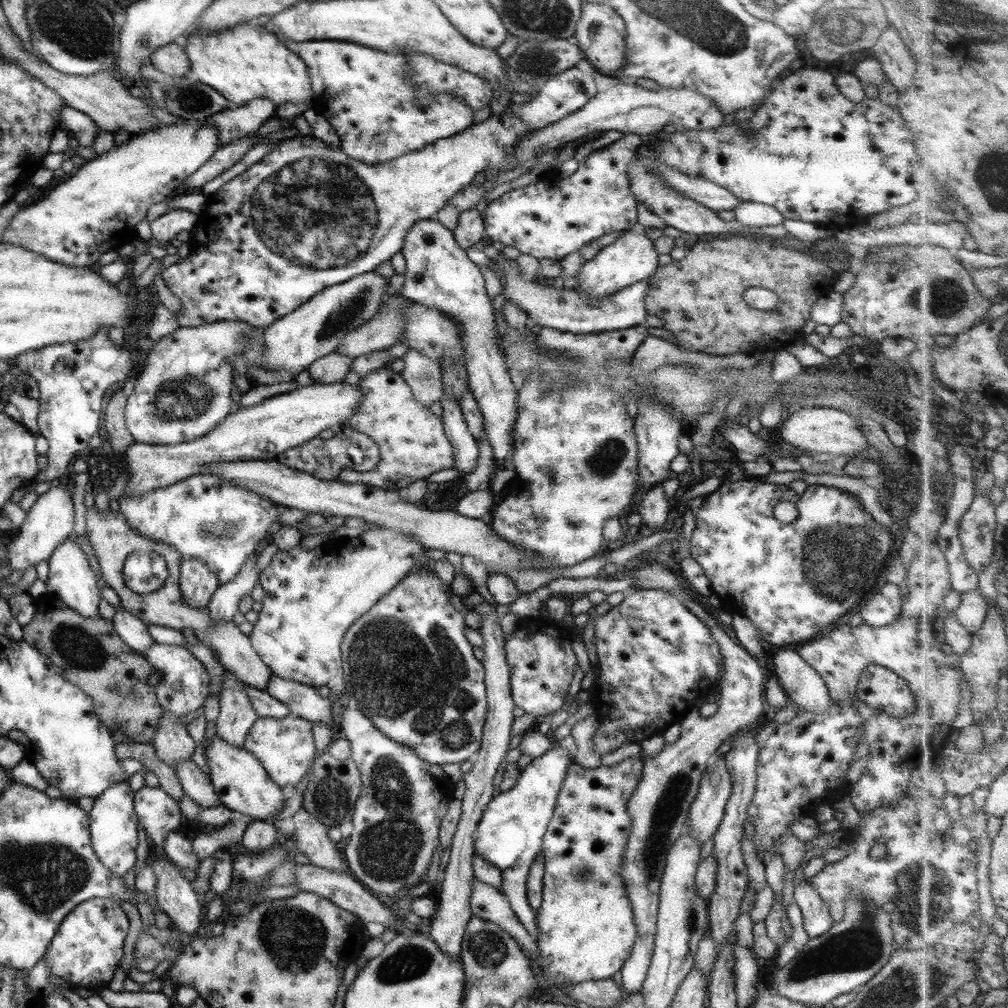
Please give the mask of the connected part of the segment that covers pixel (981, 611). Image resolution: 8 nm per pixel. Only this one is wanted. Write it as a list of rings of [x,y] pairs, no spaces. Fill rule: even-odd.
[[[970,591],[963,594],[963,604],[957,609],[956,616],[973,635],[977,634],[986,623],[990,604],[982,591]]]

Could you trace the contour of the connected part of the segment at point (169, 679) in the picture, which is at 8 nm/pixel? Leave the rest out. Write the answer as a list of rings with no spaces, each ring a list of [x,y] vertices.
[[[155,642],[151,648],[148,648],[144,658],[160,675],[155,693],[162,710],[168,709],[174,715],[185,717],[188,712],[196,712],[198,708],[204,706],[208,699],[210,675],[204,664],[201,664],[192,652],[183,646]]]

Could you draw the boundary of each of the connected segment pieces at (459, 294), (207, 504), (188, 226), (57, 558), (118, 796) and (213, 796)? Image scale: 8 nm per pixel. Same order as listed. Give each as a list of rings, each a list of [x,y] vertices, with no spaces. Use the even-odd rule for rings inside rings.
[[[436,219],[420,220],[412,226],[405,236],[401,252],[406,260],[405,284],[397,293],[412,302],[436,308],[460,324],[469,388],[480,405],[483,428],[494,451],[494,459],[507,466],[512,456],[510,440],[514,440],[518,418],[518,384],[508,374],[504,351],[498,345],[496,326],[500,318],[485,290],[482,272],[458,246],[454,233]]]
[[[204,472],[140,495],[124,495],[119,499],[119,508],[124,513],[128,525],[134,531],[138,531],[142,537],[176,548],[176,551],[182,555],[182,560],[188,557],[202,559],[208,565],[208,569],[218,577],[219,586],[229,584],[244,567],[246,559],[254,553],[261,552],[269,541],[271,524],[278,522],[278,517],[282,513],[282,506],[268,498],[249,491],[248,488],[242,488],[240,484],[233,484],[228,480],[222,480],[220,476]]]
[[[180,209],[170,211],[150,223],[152,236],[158,242],[169,242],[171,238],[174,238],[180,232],[192,232],[200,222],[201,216],[194,214],[194,212]]]
[[[72,538],[64,540],[52,556],[48,559],[49,573],[46,581],[47,589],[70,609],[84,618],[95,618],[99,615],[100,592],[98,579],[90,568],[86,553],[80,549],[80,545]]]
[[[120,781],[104,790],[89,813],[91,845],[103,866],[117,878],[134,868],[138,846],[138,817],[134,812],[134,793],[126,781]]]
[[[182,759],[175,773],[181,782],[183,792],[190,796],[200,808],[220,805],[220,800],[208,775],[191,759]]]

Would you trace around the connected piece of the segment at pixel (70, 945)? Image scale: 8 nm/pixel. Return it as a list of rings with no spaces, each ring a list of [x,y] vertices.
[[[114,897],[93,898],[76,905],[61,922],[45,954],[47,972],[62,980],[89,986],[96,992],[108,988],[124,954],[128,916]]]

